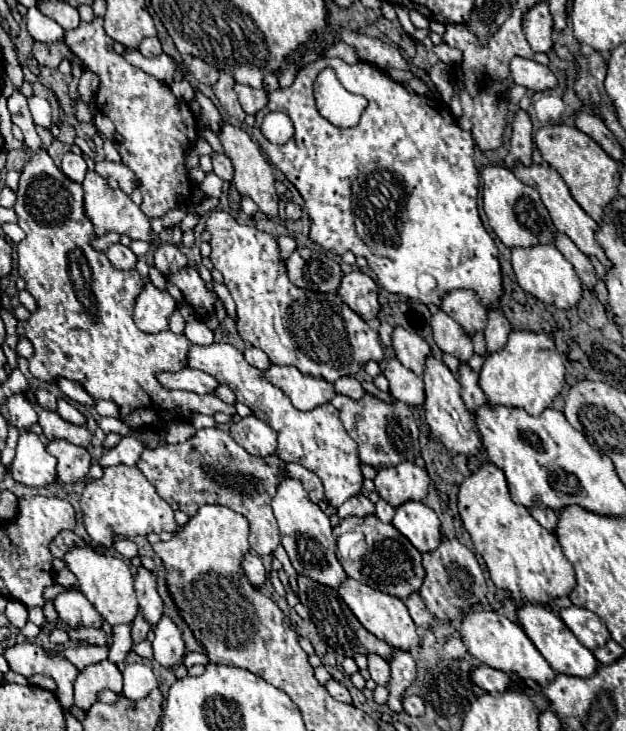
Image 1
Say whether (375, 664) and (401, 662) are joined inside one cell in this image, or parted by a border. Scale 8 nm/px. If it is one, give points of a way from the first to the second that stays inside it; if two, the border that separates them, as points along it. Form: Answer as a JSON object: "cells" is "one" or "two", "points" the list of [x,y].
{"cells":"two","points":[[387,687],[391,679],[391,669],[389,661]]}

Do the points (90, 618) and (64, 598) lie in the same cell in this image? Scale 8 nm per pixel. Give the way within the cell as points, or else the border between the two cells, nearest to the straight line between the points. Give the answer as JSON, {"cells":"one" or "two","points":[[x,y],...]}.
{"cells":"one","points":[[85,610]]}

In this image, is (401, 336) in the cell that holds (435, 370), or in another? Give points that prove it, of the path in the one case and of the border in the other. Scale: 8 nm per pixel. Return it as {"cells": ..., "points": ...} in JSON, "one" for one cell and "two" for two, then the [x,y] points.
{"cells":"two","points":[[422,376],[425,371],[426,361],[428,360],[428,357],[431,356]]}

